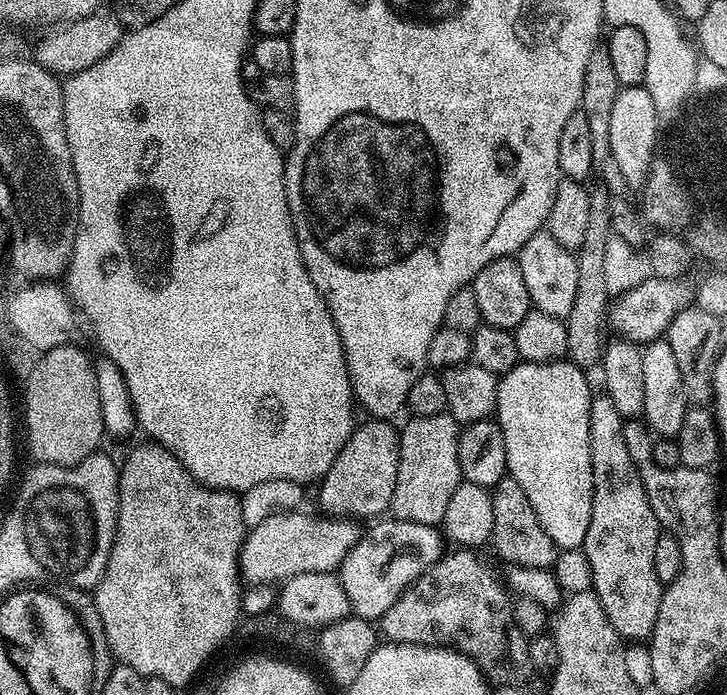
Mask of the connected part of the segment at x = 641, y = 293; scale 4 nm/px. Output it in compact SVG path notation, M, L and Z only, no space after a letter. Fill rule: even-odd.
M649 278L634 286L628 292L621 292L611 301L606 312L606 320L617 337L643 346L652 340L661 339L667 333L670 322L683 308L689 307L697 299L697 285L688 278L657 280Z

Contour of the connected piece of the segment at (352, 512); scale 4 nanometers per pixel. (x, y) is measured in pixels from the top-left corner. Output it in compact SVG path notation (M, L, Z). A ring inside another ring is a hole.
M368 418L365 421L365 424L357 423L353 427L346 446L342 446L342 450L334 458L334 466L330 466L330 470L318 484L318 488L320 488L319 511L333 518L364 522L367 516L372 516L371 518L383 517L392 507L394 486L398 482L400 433L397 425L392 425L392 422L387 419Z

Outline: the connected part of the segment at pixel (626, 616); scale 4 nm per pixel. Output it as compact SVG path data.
M605 394L593 395L592 405L590 406L590 462L592 463L592 505L590 506L590 527L586 529L586 538L584 539L583 551L586 554L586 562L590 562L592 571L591 591L602 602L606 614L610 618L610 626L628 642L644 642L651 637L654 630L654 622L658 622L658 606L662 606L665 585L661 584L658 574L654 574L654 546L658 543L661 534L661 526L654 510L650 506L650 498L646 498L646 490L642 486L642 478L638 474L636 464L630 462L630 454L626 450L626 437L622 435L625 419L620 416L617 407L614 406L610 398Z

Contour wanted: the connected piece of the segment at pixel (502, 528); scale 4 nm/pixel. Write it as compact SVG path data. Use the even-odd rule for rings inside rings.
M510 475L505 476L491 489L492 501L494 502L494 530L490 541L490 548L493 548L502 559L505 565L513 568L546 568L551 569L556 563L558 549L554 542L550 542L550 534L542 530L542 522L538 522L538 514L534 514L534 506L530 506L526 493L522 491L522 486L514 482Z

